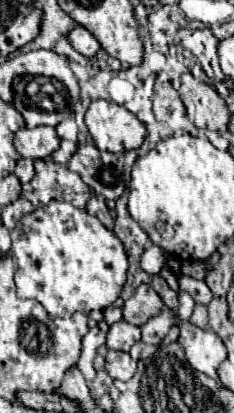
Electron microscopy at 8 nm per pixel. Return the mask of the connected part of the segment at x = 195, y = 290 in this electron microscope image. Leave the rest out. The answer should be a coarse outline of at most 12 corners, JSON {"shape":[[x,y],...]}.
{"shape":[[179,275],[179,287],[207,305],[213,297],[205,281]]}

